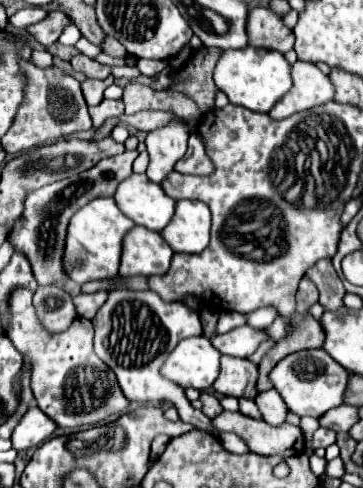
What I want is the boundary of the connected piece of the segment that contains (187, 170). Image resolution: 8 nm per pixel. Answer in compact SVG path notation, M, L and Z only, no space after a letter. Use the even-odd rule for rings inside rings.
M196 132L190 134L190 140L188 140L188 152L184 154L184 158L176 164L174 168L176 172L182 172L182 174L210 174L214 168L212 168L212 162L208 160L206 152L204 152L204 142L202 142L202 136L198 136Z

